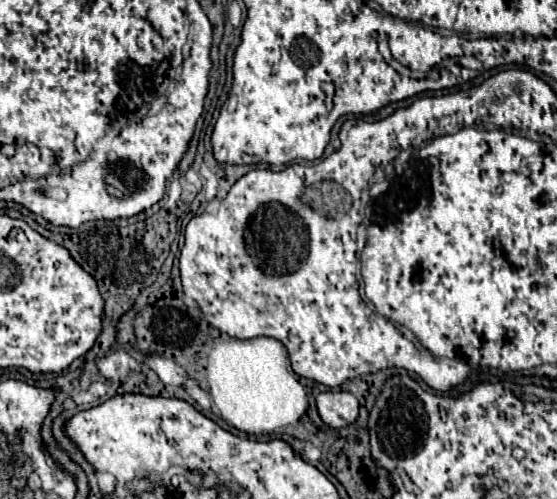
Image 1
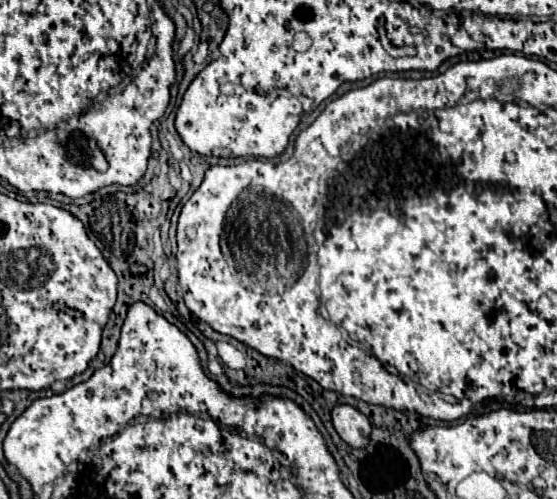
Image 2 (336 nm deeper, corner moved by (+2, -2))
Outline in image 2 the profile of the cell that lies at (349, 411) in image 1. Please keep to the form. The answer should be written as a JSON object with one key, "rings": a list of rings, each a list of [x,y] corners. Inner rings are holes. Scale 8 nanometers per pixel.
{"rings":[[[339,404],[331,410],[331,420],[333,420],[333,426],[335,426],[337,434],[341,436],[341,440],[345,440],[349,446],[363,448],[367,444],[369,432],[371,432],[371,422],[357,408],[353,408],[349,404]]]}

